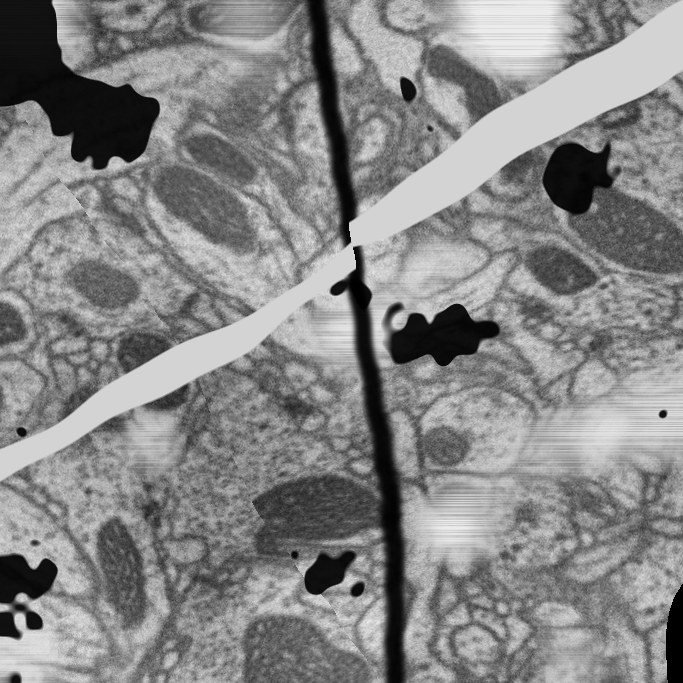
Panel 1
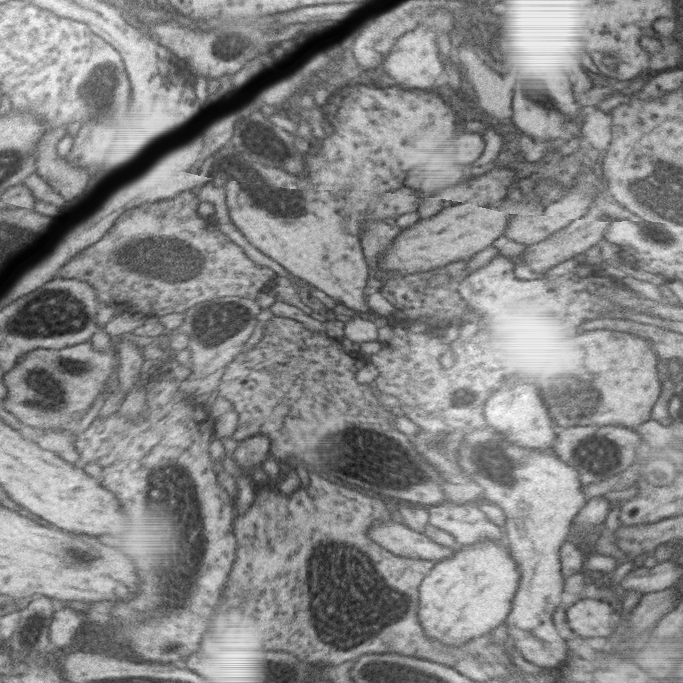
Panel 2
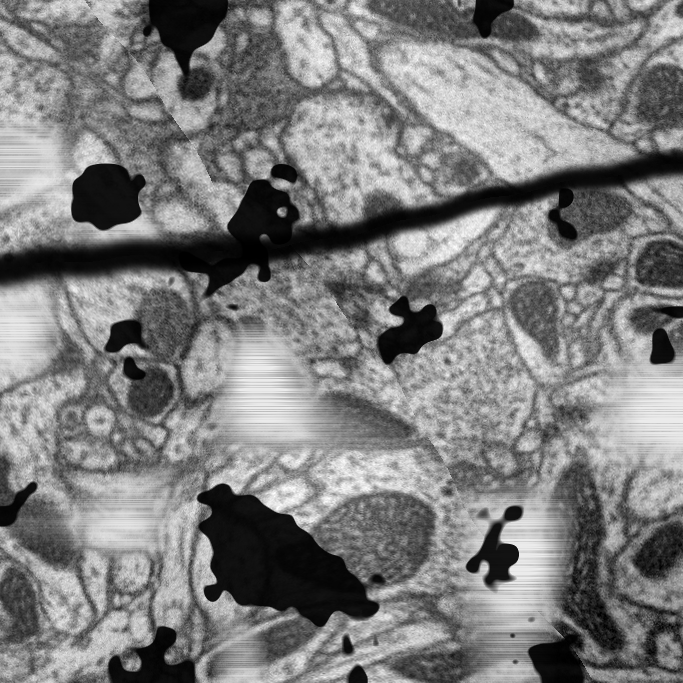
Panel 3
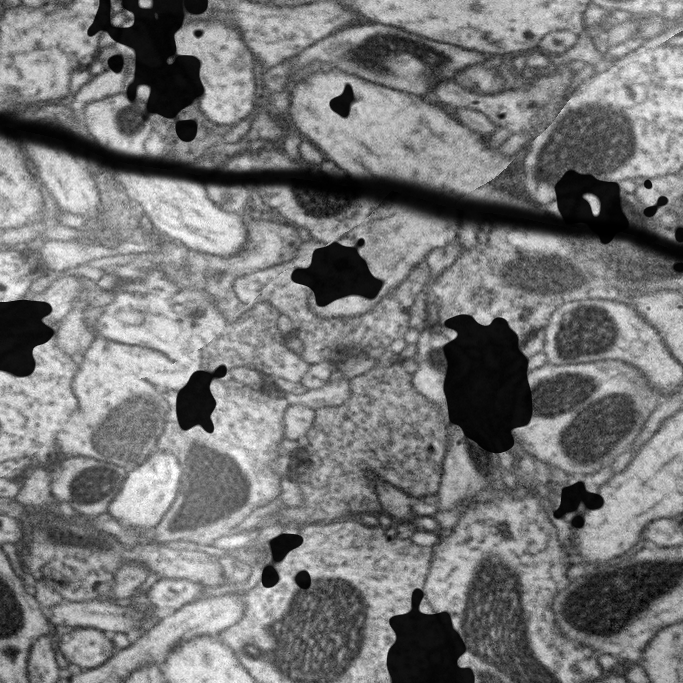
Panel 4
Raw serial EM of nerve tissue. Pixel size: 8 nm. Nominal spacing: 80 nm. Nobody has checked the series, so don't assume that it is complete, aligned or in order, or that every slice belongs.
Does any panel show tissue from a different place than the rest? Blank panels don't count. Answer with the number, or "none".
none

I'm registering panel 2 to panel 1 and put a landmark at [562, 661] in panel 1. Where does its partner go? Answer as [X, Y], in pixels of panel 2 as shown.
[676, 620]

